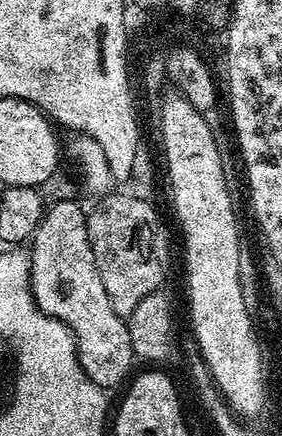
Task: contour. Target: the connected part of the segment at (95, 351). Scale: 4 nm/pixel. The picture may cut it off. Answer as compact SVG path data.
M69 199L59 200L50 211L48 208L42 214L31 240L33 251L28 252L29 289L37 303L37 310L69 326L69 332L77 343L77 360L83 373L87 373L95 385L110 389L130 378L129 370L135 364L135 356L128 322L120 319L115 309L111 309L107 289L103 289L103 281L99 281L85 217L86 212L81 211L80 205Z

